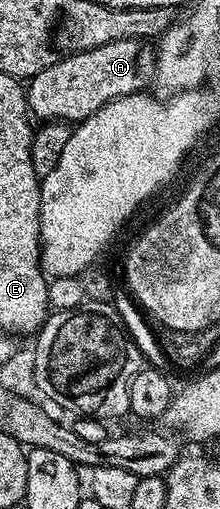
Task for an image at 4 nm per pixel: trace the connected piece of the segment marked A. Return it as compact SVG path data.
M121 39L62 57L26 82L28 110L43 123L78 123L113 99L144 92L154 80L155 55L143 45L146 44L142 40Z

